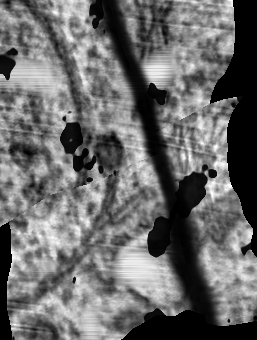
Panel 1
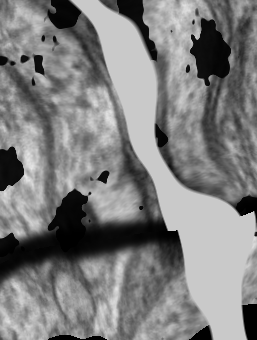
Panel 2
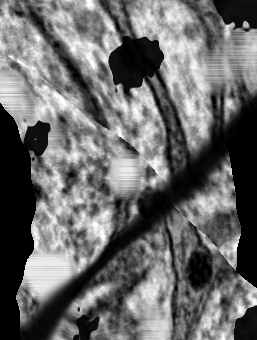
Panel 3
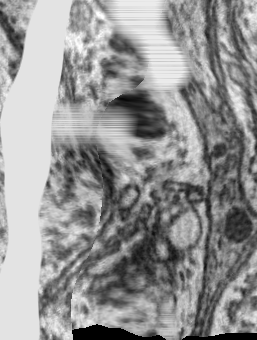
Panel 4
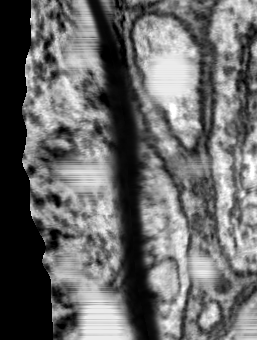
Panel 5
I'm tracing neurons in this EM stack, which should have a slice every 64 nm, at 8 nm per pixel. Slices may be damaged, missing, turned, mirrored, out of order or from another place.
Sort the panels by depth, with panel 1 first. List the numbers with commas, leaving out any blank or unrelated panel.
1, 2, 3, 4, 5

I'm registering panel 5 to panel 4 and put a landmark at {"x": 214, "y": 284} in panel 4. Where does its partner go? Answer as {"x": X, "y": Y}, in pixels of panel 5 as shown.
{"x": 194, "y": 339}

